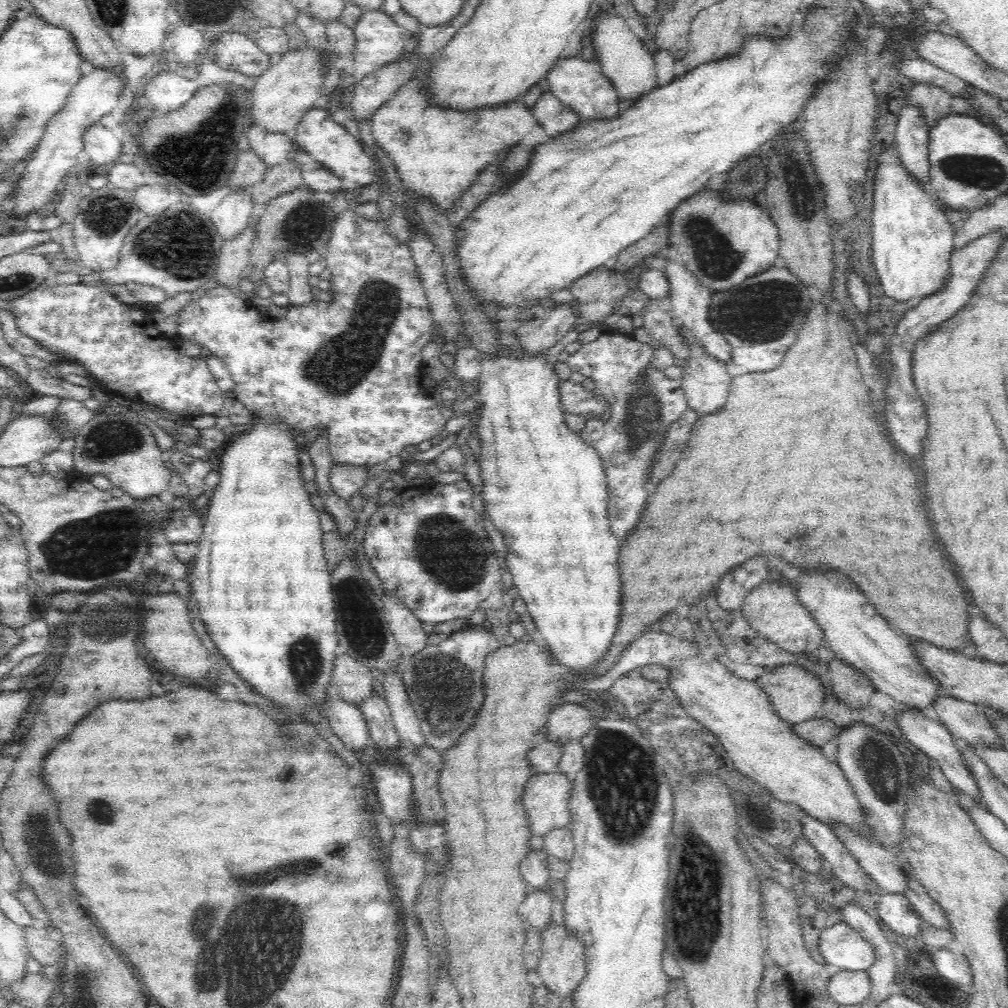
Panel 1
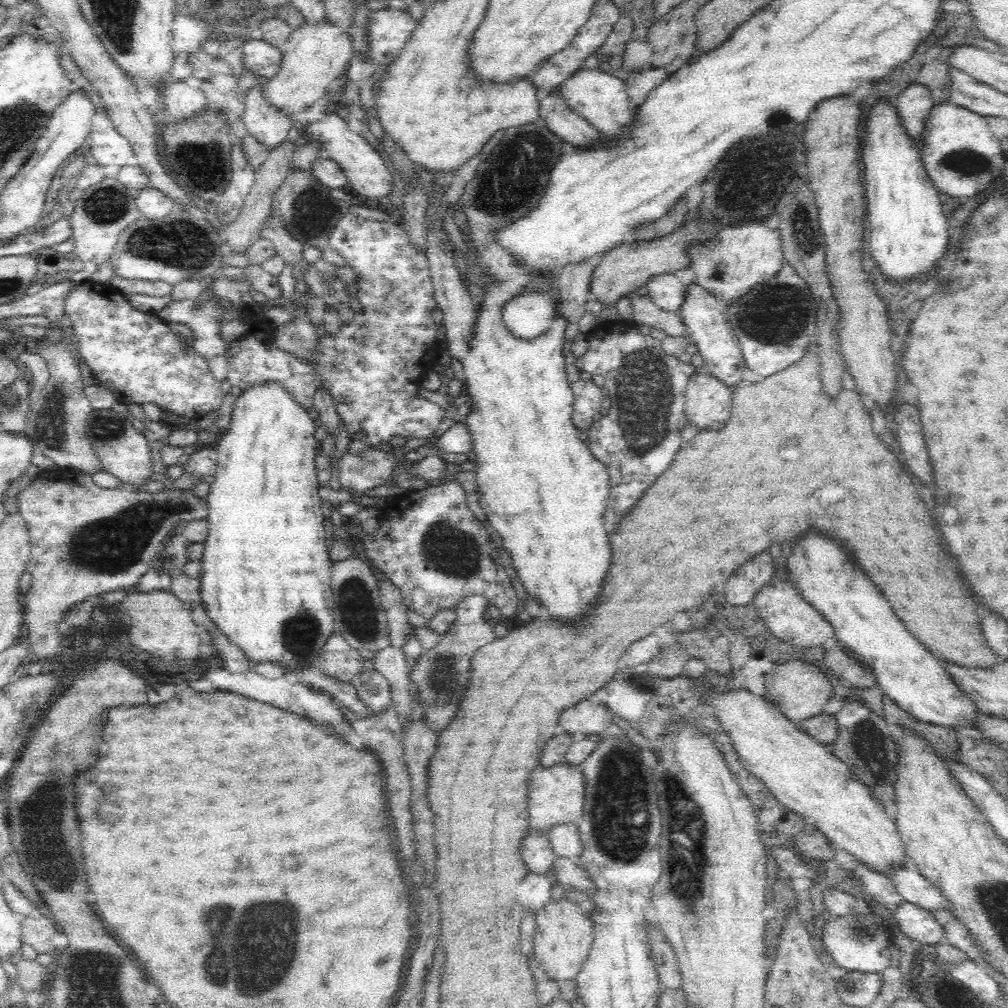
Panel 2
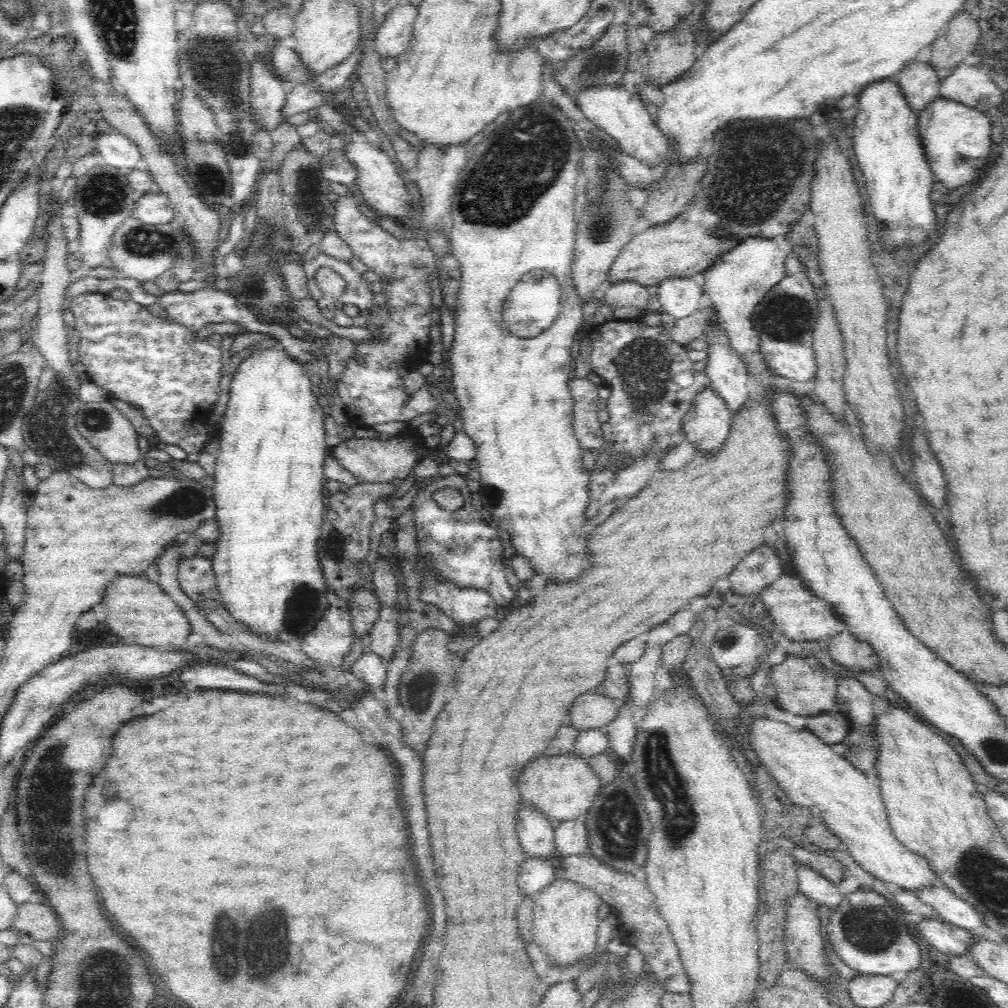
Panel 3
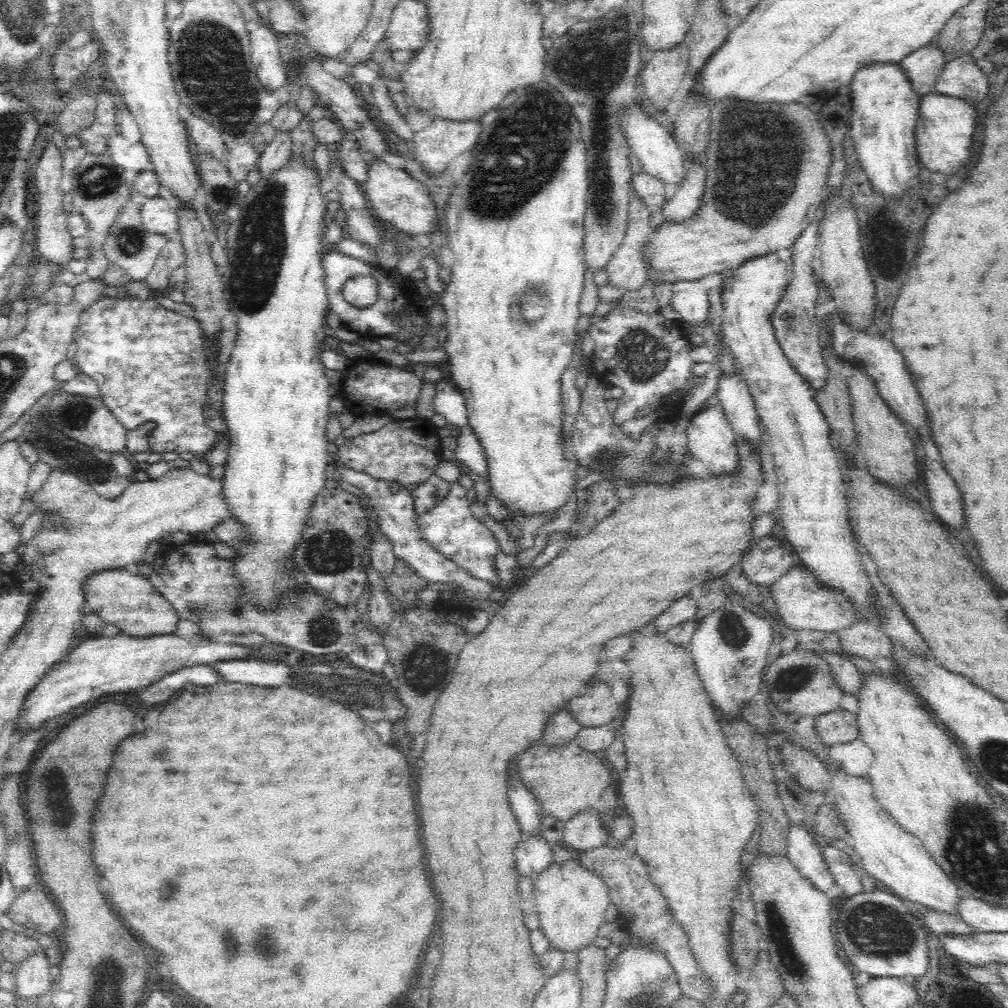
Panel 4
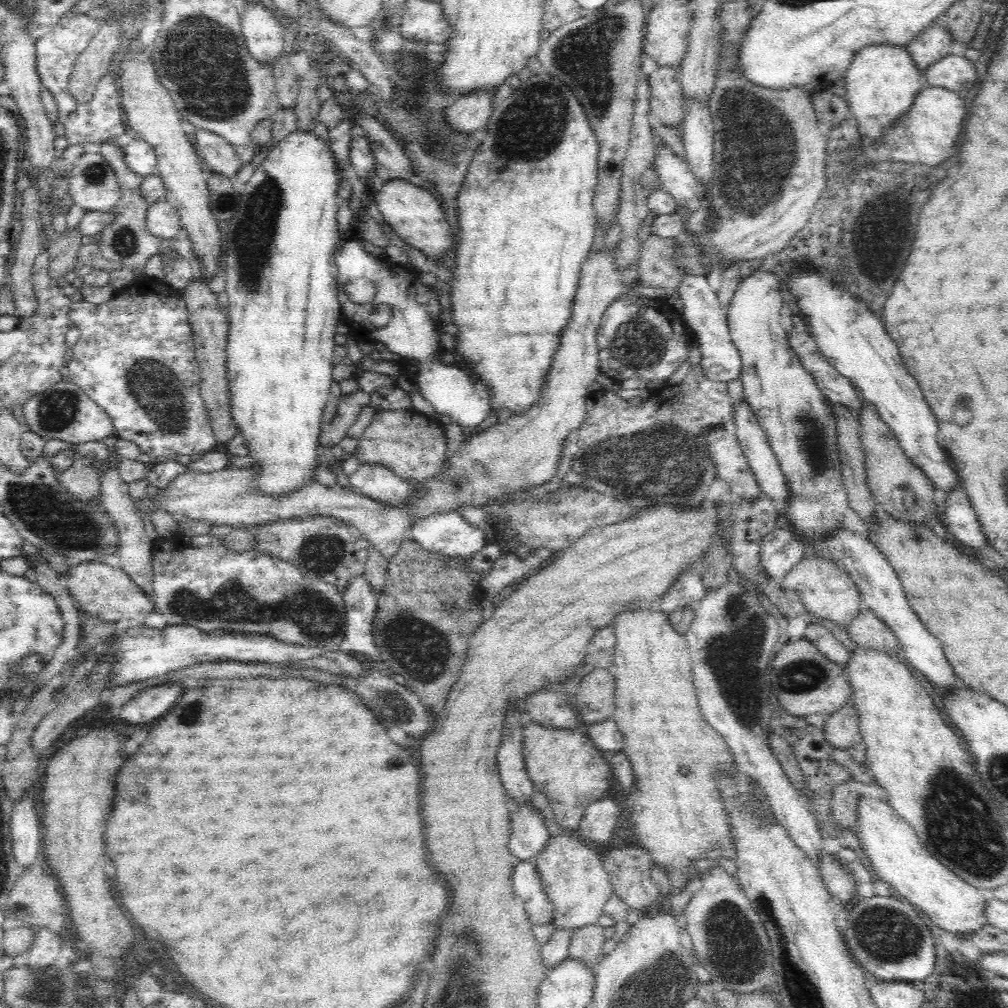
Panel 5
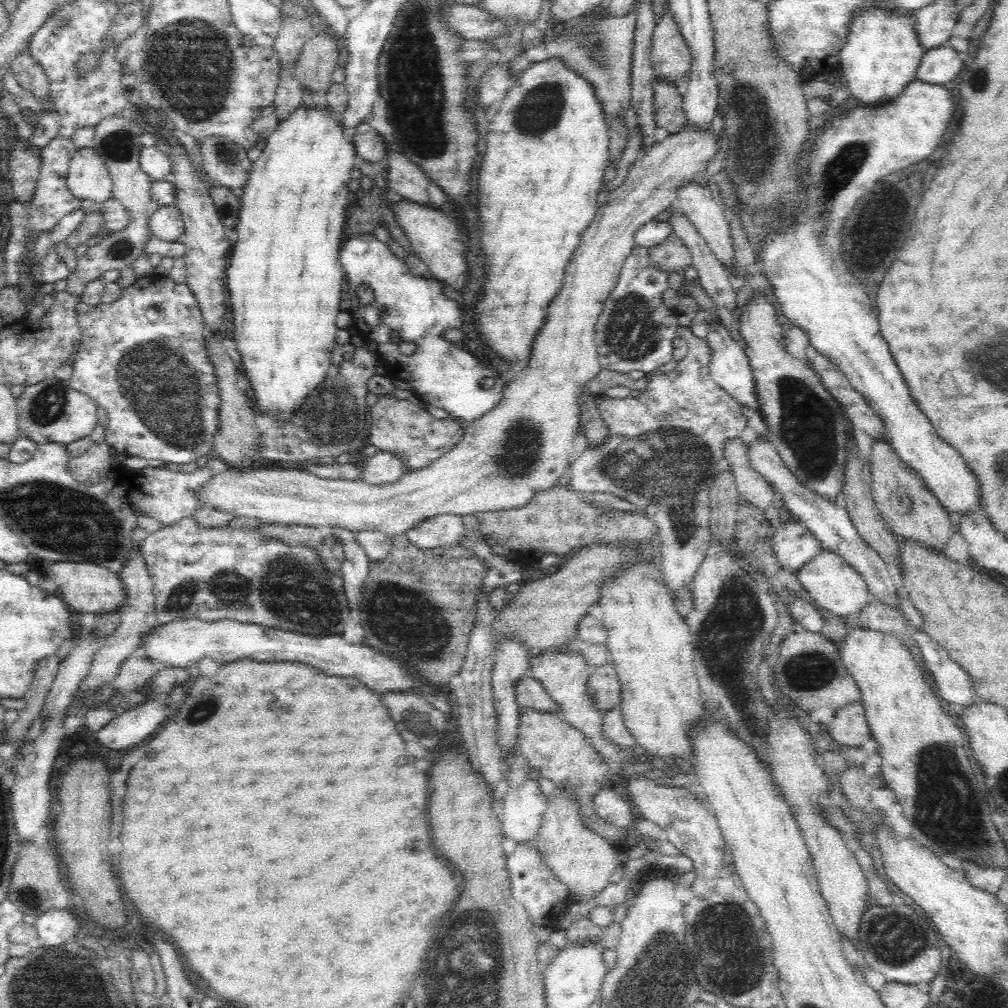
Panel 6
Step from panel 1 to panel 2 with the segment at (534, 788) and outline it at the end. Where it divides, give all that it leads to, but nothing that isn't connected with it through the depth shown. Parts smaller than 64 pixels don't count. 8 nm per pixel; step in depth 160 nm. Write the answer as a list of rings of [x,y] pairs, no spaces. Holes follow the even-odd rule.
[[[564,763],[542,768],[530,773],[527,788],[529,829],[546,833],[560,824],[576,823],[582,817],[584,803],[584,777],[579,767]]]

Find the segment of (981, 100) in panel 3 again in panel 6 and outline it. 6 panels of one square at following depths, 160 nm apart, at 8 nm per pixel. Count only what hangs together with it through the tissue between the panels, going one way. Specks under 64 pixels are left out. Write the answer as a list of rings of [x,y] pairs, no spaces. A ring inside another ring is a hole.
[[[952,47],[933,48],[922,55],[917,80],[940,86],[958,82],[965,66],[966,60]]]

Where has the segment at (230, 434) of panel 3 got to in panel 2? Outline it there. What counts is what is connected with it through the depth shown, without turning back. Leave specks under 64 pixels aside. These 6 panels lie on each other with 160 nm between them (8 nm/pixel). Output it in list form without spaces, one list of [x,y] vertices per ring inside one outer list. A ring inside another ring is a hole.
[[[276,381],[267,383],[243,392],[232,411],[230,428],[214,446],[217,454],[217,470],[206,501],[208,514],[205,519],[208,523],[208,534],[203,542],[200,558],[202,563],[202,572],[198,578],[200,579],[200,603],[210,622],[216,625],[216,629],[230,641],[232,646],[238,647],[238,650],[242,651],[242,655],[246,655],[251,669],[268,663],[278,665],[282,669],[317,668],[320,653],[335,631],[335,616],[331,601],[332,560],[327,551],[329,526],[320,510],[321,500],[318,496],[318,487],[321,484],[316,479],[315,470],[315,456],[319,446],[319,443],[314,439],[317,423],[310,419],[308,413],[292,399],[289,392],[280,384],[277,384]]]

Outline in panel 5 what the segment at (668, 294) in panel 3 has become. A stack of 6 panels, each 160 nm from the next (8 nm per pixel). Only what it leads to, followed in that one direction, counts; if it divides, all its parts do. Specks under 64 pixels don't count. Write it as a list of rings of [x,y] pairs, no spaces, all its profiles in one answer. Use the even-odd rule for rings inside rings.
[[[685,276],[675,289],[683,302],[683,313],[680,316],[687,325],[690,334],[696,338],[694,342],[702,354],[701,370],[706,379],[727,383],[738,378],[741,359],[734,343],[732,343],[727,318],[727,309],[718,305],[716,291],[710,289],[706,276]]]

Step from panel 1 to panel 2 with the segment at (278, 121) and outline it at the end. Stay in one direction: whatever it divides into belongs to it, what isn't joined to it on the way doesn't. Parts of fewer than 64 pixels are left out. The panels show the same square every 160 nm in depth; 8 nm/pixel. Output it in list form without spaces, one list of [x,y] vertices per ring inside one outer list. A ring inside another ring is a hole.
[[[328,19],[317,25],[305,22],[298,30],[293,30],[281,53],[278,72],[267,79],[260,91],[272,107],[276,107],[292,120],[323,98],[329,84],[348,71],[348,64],[353,57],[349,32],[342,31]]]

